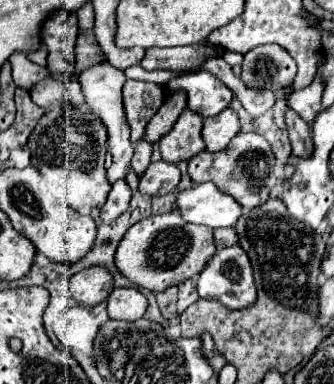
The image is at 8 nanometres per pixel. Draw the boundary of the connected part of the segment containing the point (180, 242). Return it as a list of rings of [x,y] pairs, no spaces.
[[[170,211],[142,219],[130,227],[116,251],[116,267],[134,285],[158,293],[198,275],[204,261],[208,261],[214,253],[216,245],[212,229],[192,225],[184,221],[178,211]]]

